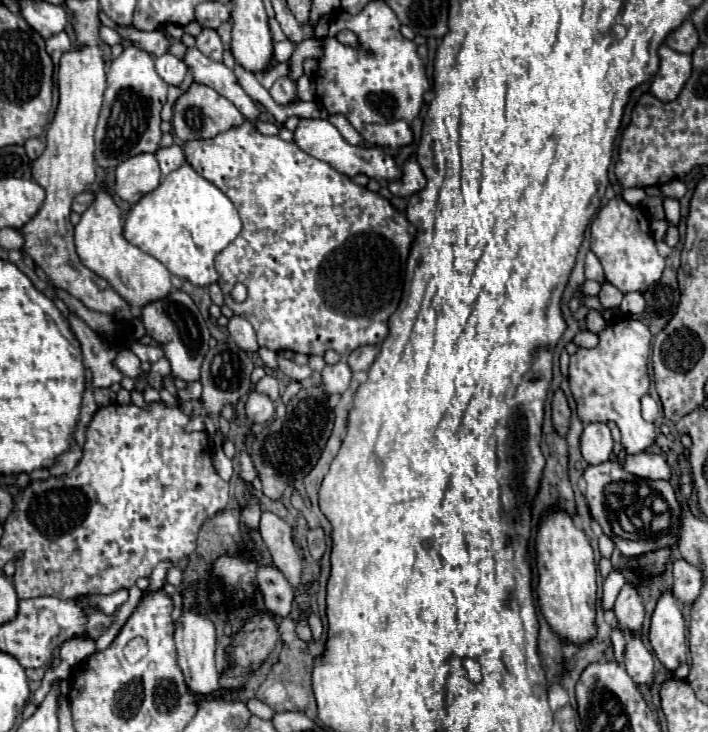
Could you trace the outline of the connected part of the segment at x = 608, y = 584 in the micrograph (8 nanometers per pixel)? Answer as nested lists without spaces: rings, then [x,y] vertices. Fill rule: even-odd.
[[[612,570],[610,576],[604,580],[604,594],[602,594],[602,610],[610,610],[614,606],[614,600],[624,586],[624,574],[620,570]]]

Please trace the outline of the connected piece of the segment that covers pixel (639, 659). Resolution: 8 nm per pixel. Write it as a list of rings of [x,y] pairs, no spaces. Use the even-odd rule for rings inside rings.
[[[638,636],[628,638],[628,646],[626,646],[626,654],[624,654],[624,666],[636,684],[648,686],[648,688],[654,684],[652,654],[644,648],[644,644]]]

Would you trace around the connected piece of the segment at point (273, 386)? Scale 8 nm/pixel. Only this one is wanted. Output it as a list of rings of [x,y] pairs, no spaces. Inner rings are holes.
[[[270,376],[262,378],[262,380],[254,386],[254,390],[258,390],[258,392],[262,392],[262,394],[270,396],[270,400],[274,400],[274,402],[280,398],[280,396],[276,394],[276,392],[278,392],[278,384],[276,384],[276,380],[274,380],[274,378],[270,378]]]

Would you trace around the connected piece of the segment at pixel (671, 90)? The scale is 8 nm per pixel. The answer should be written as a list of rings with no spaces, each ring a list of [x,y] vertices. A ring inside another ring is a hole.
[[[666,44],[658,48],[658,56],[660,68],[650,82],[650,92],[662,102],[672,102],[680,94],[686,80],[690,78],[692,58],[688,54],[670,50]]]

